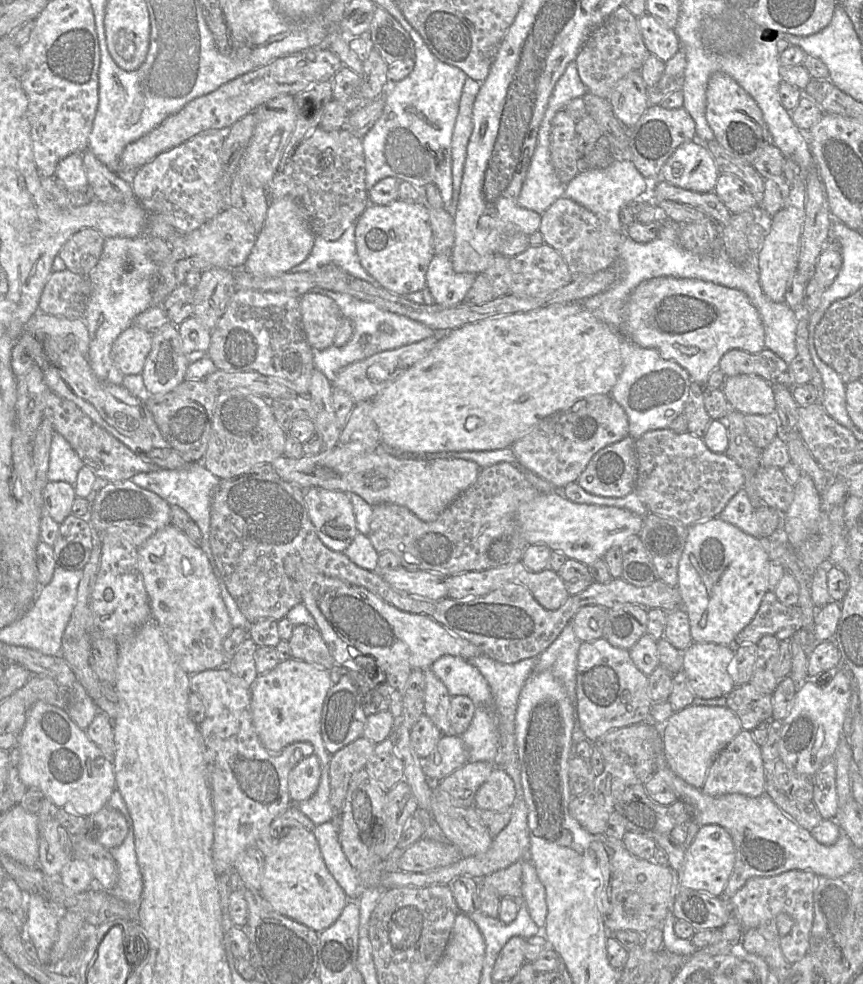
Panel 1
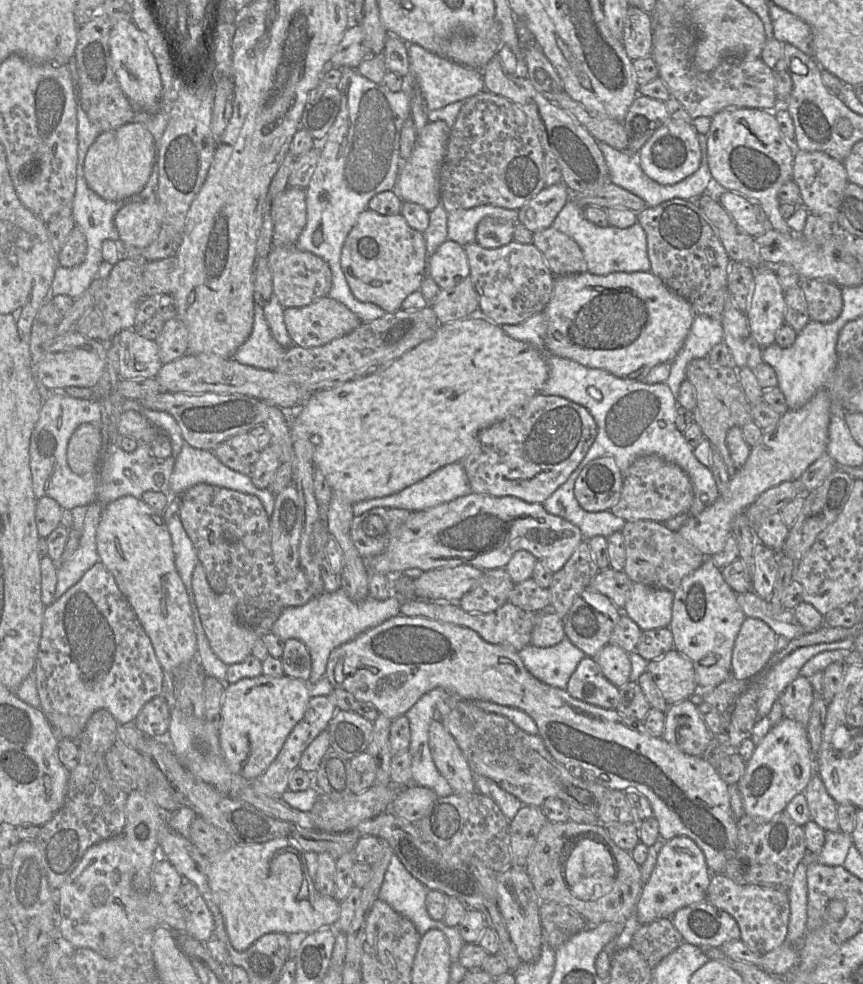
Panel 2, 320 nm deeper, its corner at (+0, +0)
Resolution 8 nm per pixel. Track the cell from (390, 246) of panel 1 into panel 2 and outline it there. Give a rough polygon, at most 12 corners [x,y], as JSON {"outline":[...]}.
{"outline":[[360,213],[341,267],[387,313],[425,278],[424,234],[401,213]]}

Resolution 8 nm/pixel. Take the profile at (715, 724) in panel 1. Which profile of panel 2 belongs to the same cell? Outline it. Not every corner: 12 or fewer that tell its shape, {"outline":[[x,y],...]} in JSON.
{"outline":[[689,699],[669,706],[662,738],[706,756],[714,735]]}

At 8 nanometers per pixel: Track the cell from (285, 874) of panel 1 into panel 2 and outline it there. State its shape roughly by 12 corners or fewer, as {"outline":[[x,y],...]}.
{"outline":[[289,838],[232,845],[209,886],[237,951],[338,931]]}

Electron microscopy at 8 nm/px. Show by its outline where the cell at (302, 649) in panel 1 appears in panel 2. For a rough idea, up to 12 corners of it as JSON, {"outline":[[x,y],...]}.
{"outline":[[298,639],[281,656],[285,675],[308,682],[311,656]]}

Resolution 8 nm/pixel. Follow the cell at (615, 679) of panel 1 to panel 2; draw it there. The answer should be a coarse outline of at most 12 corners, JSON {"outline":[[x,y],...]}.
{"outline":[[595,659],[580,661],[566,686],[573,698],[616,709],[619,690]]}

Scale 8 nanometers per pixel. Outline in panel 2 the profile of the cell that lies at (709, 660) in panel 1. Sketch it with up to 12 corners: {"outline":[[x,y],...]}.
{"outline":[[676,649],[649,661],[669,706],[698,691],[691,660]]}

